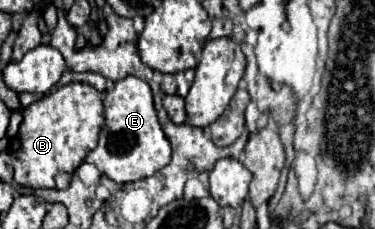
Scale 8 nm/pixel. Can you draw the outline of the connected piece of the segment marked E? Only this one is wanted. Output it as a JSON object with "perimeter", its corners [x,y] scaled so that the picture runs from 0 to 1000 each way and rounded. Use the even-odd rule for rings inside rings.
{"perimeter":[[[336,332],[331,349],[315,349],[304,393],[283,402],[277,472],[283,541],[267,576],[261,638],[229,681],[229,707],[261,725],[272,760],[315,803],[395,777],[453,707],[453,620],[443,611],[416,515],[405,402],[384,349],[363,332]]]}

